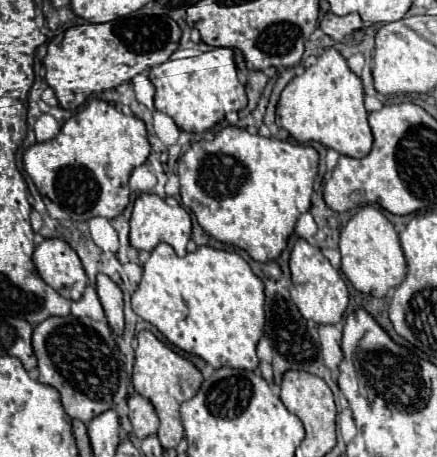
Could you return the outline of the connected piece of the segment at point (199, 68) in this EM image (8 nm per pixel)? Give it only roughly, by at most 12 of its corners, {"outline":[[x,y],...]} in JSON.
{"outline":[[230,48],[148,72],[154,108],[204,132],[246,108]]}

